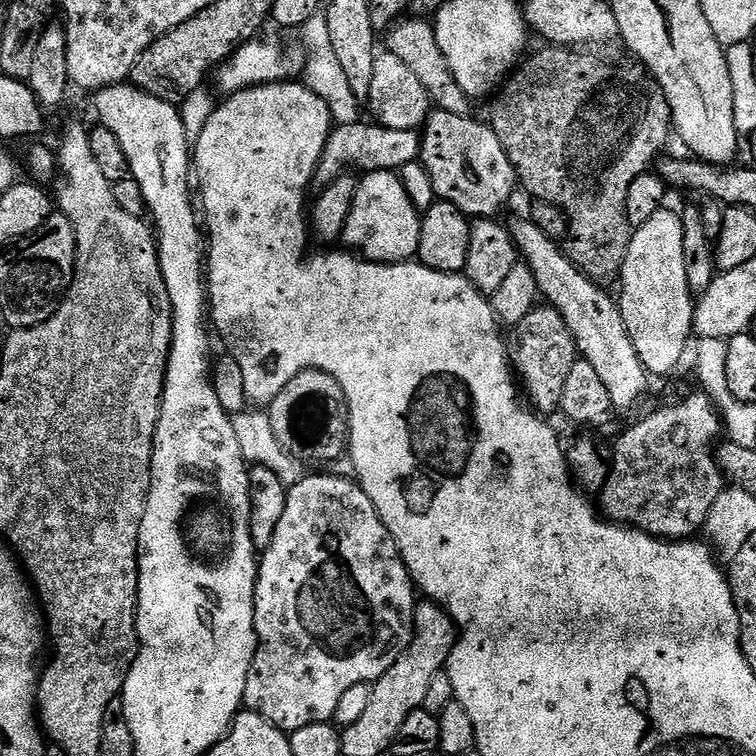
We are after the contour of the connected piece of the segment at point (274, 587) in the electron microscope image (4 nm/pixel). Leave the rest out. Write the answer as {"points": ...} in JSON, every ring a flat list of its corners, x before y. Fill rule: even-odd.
{"points":[[305,475,297,484,289,487,286,511,282,513,282,519,278,522,278,530,274,530,274,542,270,542,270,546,263,549,258,560,254,598,256,657,246,682,243,707,247,711,257,712,276,728,281,728,283,732,289,734,302,730,302,726,331,721,334,710,338,710,338,701,342,699,342,694,346,694,346,690,350,690,350,686,375,684,408,649,408,644,412,640,412,623,416,617,417,603,418,592,413,585,412,576,408,573,408,567,400,557,398,546,390,530,386,530,374,502,370,502,370,498,361,490,359,483,352,478,347,480,344,476]]}

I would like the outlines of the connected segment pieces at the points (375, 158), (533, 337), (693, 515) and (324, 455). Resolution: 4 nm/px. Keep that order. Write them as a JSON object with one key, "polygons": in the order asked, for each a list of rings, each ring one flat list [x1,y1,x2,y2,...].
{"polygons":[[[377,122,369,123,336,124,333,127,332,131,328,133,328,141,316,167,314,180,317,185,323,186,334,182,338,177,347,176,353,170,360,174,369,172,399,173,402,166,415,164,419,161,421,137,419,131,394,130,384,128]],[[538,306,514,325,516,340,509,339,508,358,522,385,525,397,529,396,531,407,537,413,556,412,562,402,562,390,574,362,578,358,576,343,557,308]],[[695,390,677,404,668,404,642,417,614,443,612,469,606,478,606,486,598,494,599,511,613,524,637,528,658,540,675,542,695,537,703,529,706,518,710,518,710,509,718,494,722,494,726,487,724,472,719,468,713,448,721,436,721,417,714,402,701,390]],[[311,371,290,378,266,411,278,442,305,465,332,464,349,451,346,394,330,374]]]}

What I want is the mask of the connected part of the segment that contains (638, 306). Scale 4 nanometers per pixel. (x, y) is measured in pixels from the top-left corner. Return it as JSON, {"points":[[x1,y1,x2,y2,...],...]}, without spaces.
{"points":[[661,210,650,218,641,228,632,233,630,250,626,254,626,262,620,270,618,281,618,303,620,313,626,322,626,330,634,342,634,350,644,363,644,369,653,377,668,376,680,364,684,351,688,348,688,339,693,339,692,313,694,311,694,293,688,289,686,282,686,258,682,258,682,238,684,237,684,221,681,213]]}

